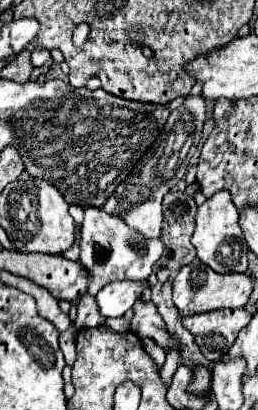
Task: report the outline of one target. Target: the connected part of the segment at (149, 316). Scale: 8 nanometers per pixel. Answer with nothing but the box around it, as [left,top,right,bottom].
[130,300,178,350]

